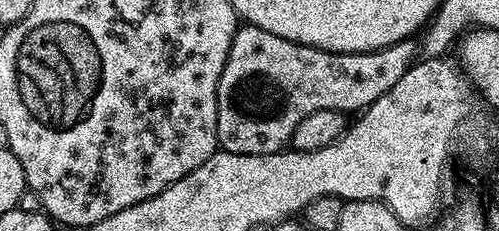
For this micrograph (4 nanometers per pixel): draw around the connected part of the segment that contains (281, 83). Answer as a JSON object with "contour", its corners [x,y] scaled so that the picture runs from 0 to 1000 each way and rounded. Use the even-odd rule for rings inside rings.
{"contour":[[[487,104],[465,169],[457,273],[449,273],[437,364],[437,623],[451,658],[481,671],[529,671],[571,649],[601,515],[625,498],[625,481],[651,472],[695,498],[739,472],[754,429],[786,394],[786,377],[810,342],[838,242],[840,199],[828,173],[735,229],[659,229],[561,169],[561,152],[545,152],[545,134],[529,134],[511,108]]]}

